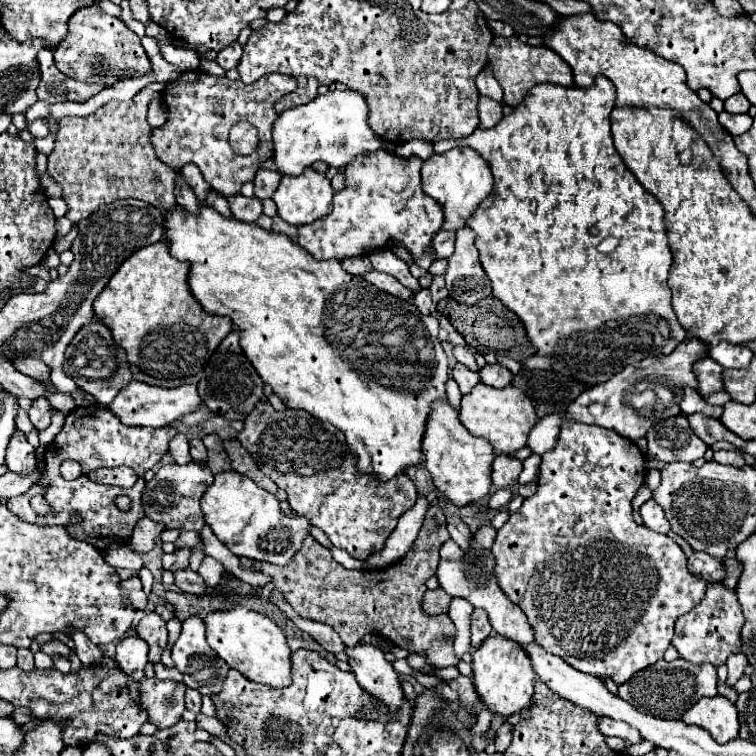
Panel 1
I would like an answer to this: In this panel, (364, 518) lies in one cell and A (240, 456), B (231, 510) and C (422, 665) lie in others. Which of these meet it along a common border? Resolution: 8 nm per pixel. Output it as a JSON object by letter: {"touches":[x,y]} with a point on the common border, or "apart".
{"A":{"touches":[267,475]},"B":{"touches":[305,518]},"C":"apart"}

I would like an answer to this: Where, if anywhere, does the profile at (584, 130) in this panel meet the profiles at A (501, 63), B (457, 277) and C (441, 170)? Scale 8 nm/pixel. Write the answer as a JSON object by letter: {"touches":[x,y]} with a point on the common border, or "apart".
{"A":{"touches":[543,83]},"B":{"touches":[479,258]},"C":{"touches":[488,165]}}

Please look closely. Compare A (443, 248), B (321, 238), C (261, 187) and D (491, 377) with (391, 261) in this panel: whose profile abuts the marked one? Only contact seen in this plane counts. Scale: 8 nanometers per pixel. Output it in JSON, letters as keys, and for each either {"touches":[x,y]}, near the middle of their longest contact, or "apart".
{"A":"apart","B":{"touches":[378,248]},"C":"apart","D":"apart"}

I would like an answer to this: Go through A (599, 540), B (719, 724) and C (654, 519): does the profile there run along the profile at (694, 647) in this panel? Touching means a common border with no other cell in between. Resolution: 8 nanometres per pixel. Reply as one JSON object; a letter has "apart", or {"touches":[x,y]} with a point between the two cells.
{"A":{"touches":[687,613]},"B":"apart","C":"apart"}

